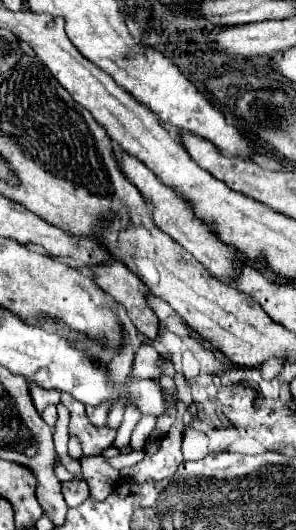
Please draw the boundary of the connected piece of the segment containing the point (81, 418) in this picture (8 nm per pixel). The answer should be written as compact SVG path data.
M62 392L62 404L70 412L70 434L76 434L80 438L84 454L100 454L114 442L116 430L110 426L94 426L84 412L84 404L80 404L74 396Z

